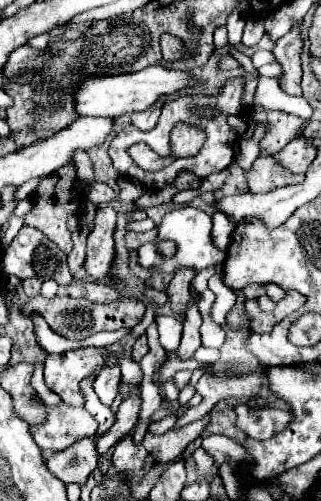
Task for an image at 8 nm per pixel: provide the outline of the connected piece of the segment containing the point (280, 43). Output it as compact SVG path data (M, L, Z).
M297 22L291 32L277 40L273 54L277 62L283 66L283 76L279 78L281 88L287 94L301 96L301 50L303 50L303 36L301 36L301 22Z

